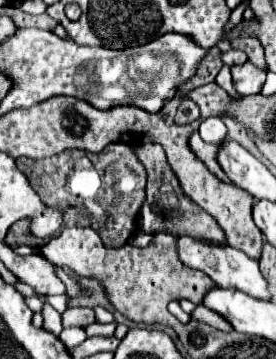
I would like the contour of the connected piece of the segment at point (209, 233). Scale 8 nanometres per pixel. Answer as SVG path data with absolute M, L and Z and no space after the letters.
M144 143L144 145L134 147L134 151L148 173L146 201L140 209L140 229L146 233L164 231L170 235L188 235L188 237L196 237L196 239L208 239L218 245L226 245L226 237L224 237L224 231L220 229L220 225L202 207L192 203L192 199L188 199L184 195L184 191L180 191L180 183L172 171L172 167L168 165L164 149L158 143Z

